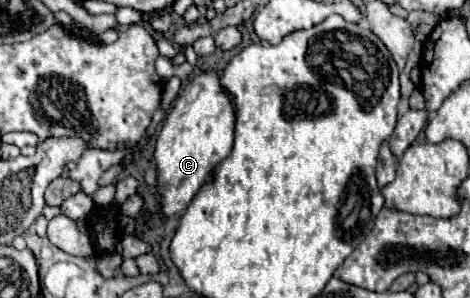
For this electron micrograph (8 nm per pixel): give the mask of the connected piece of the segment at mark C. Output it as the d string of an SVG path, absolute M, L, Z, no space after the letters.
M215 71L203 73L185 83L163 123L163 129L157 135L153 153L161 219L169 219L179 211L185 211L185 207L193 201L193 195L197 195L201 183L209 179L213 167L217 167L217 163L221 163L221 159L225 159L233 149L233 127L235 109Z

